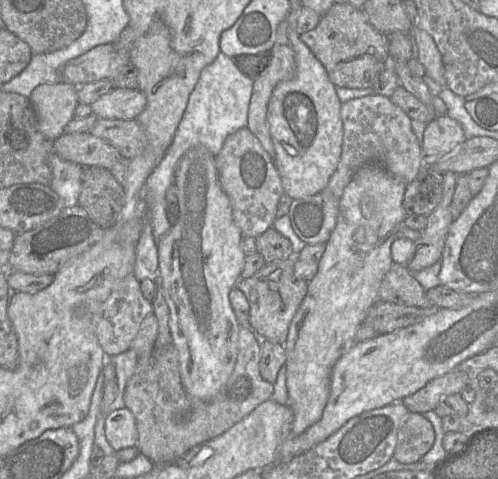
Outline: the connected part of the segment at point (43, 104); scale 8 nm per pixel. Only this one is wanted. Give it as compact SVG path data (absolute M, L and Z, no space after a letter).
M58 82L41 84L32 91L29 100L47 139L54 141L64 134L65 126L75 117L77 90L73 84Z

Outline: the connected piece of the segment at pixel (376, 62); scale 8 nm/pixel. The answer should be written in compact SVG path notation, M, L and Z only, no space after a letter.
M336 1L322 15L318 25L300 35L314 56L321 62L335 86L345 88L372 88L373 83L391 57L387 35L377 31L368 21L362 8Z

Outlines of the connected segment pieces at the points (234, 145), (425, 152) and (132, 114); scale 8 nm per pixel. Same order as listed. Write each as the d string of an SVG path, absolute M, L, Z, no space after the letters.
M247 127L237 130L226 138L215 162L221 186L231 202L234 221L243 236L256 238L272 228L284 189L274 160L259 139Z
M438 115L427 124L421 143L424 167L432 166L466 140L461 125L446 115Z
M113 88L91 104L98 119L132 120L145 109L146 96L140 89Z

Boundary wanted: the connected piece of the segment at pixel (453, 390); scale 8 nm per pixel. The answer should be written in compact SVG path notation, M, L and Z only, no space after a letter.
M459 369L429 381L422 389L405 397L402 403L411 413L434 411L446 397L460 394L469 383L469 375Z

